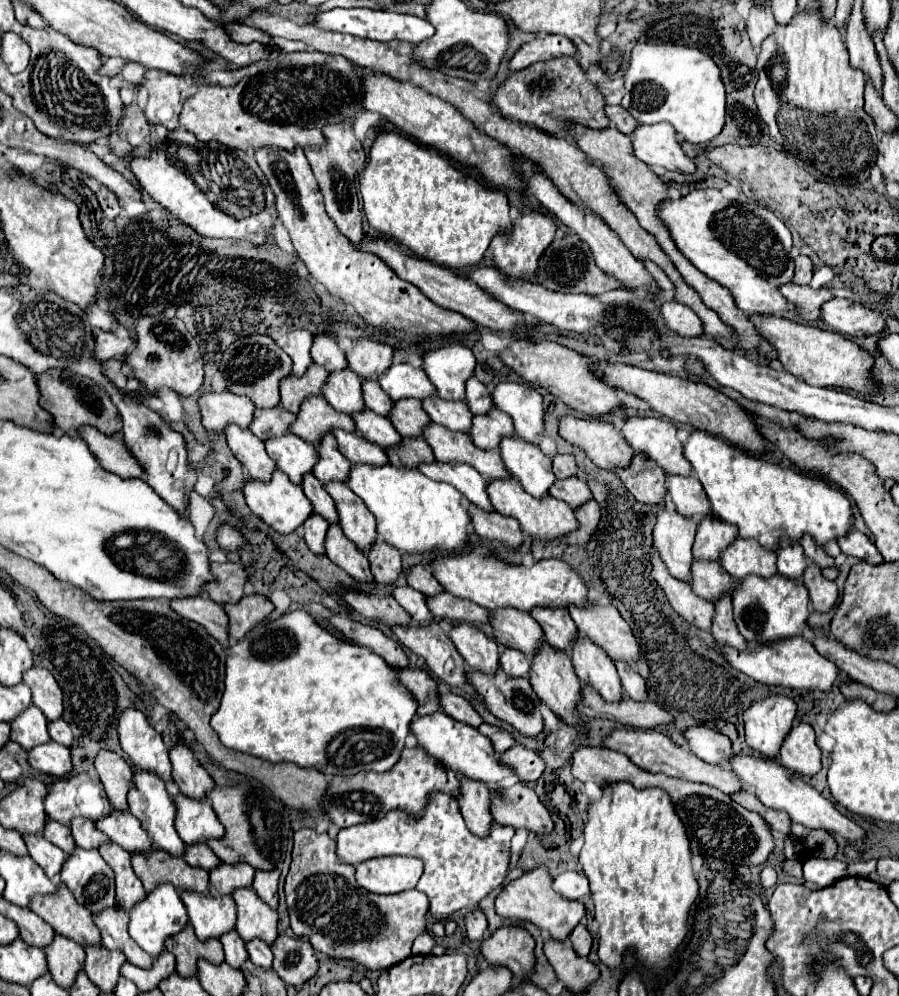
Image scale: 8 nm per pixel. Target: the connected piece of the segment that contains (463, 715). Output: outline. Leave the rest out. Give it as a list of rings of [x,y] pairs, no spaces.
[[[440,692],[438,698],[440,698],[442,710],[448,716],[452,716],[452,718],[456,718],[460,722],[466,722],[466,724],[470,724],[474,728],[480,726],[482,718],[480,718],[480,714],[472,708],[472,704],[466,698],[462,698],[458,694],[452,694],[452,692]]]

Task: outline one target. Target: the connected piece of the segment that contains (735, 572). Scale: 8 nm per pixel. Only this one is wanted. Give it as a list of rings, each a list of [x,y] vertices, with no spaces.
[[[736,538],[720,556],[720,564],[730,576],[744,580],[748,574],[770,578],[776,574],[776,554],[760,548],[756,540]]]

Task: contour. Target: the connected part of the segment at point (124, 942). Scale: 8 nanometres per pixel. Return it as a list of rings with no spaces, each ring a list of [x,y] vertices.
[[[118,906],[96,914],[94,924],[102,934],[102,946],[108,950],[124,952],[126,960],[136,964],[138,968],[150,968],[152,958],[128,936],[128,920],[128,912]]]

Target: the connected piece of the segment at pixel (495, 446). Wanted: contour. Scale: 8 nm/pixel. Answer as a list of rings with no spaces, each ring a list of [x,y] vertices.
[[[494,408],[488,416],[474,416],[470,438],[482,450],[500,450],[502,436],[514,436],[514,424],[508,414]]]

